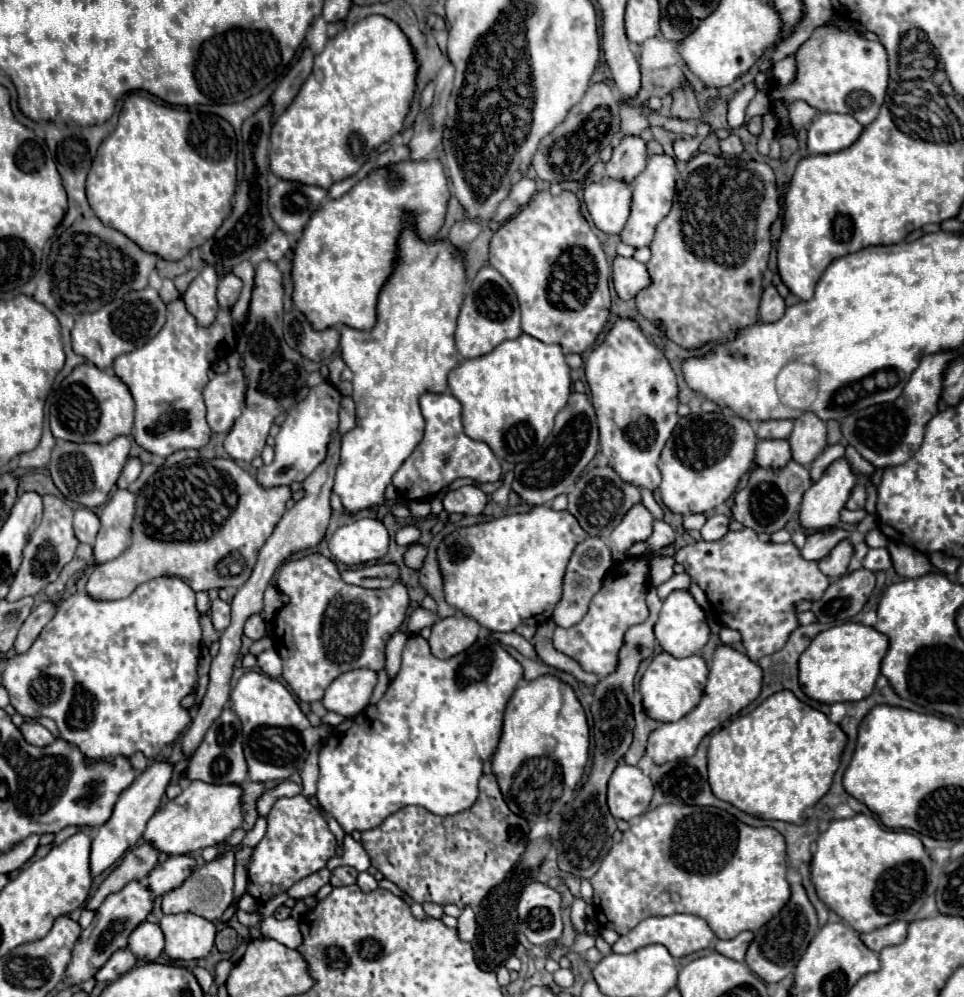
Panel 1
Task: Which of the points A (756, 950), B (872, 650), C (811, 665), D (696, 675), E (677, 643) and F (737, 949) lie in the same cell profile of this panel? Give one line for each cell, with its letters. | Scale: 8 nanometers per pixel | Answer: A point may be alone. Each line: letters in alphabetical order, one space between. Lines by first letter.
A
B C
D
E
F

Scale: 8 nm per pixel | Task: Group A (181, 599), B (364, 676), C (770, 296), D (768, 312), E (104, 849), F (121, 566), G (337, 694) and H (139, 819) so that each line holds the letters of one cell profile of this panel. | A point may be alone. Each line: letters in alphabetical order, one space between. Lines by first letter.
A
B G
C D
E H
F

